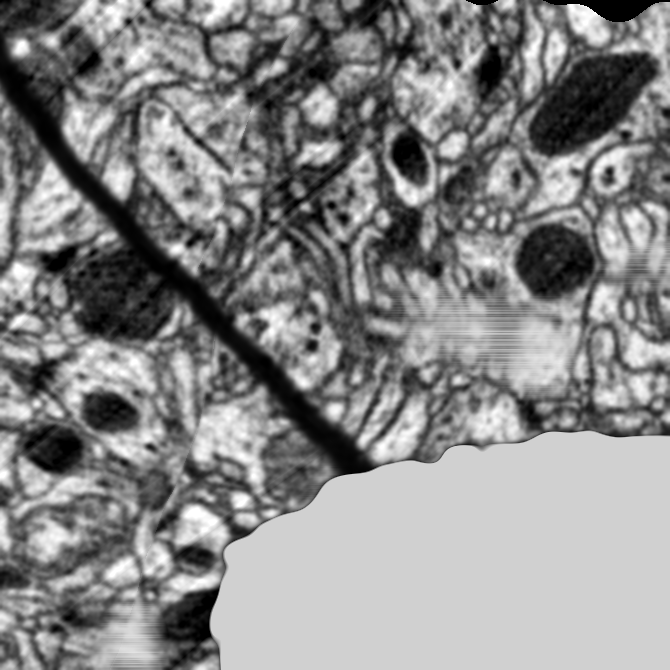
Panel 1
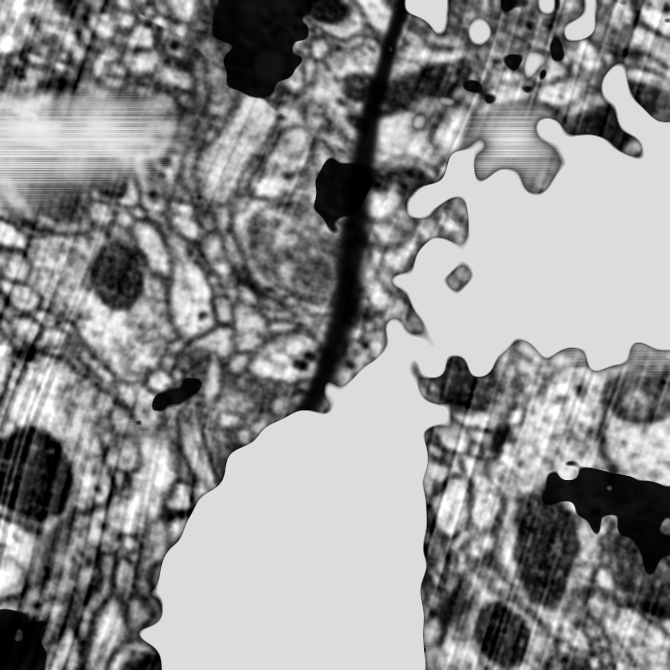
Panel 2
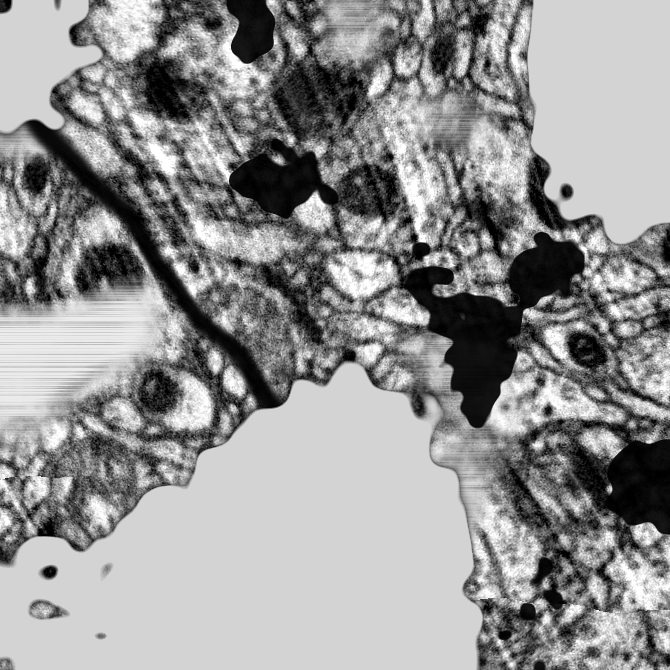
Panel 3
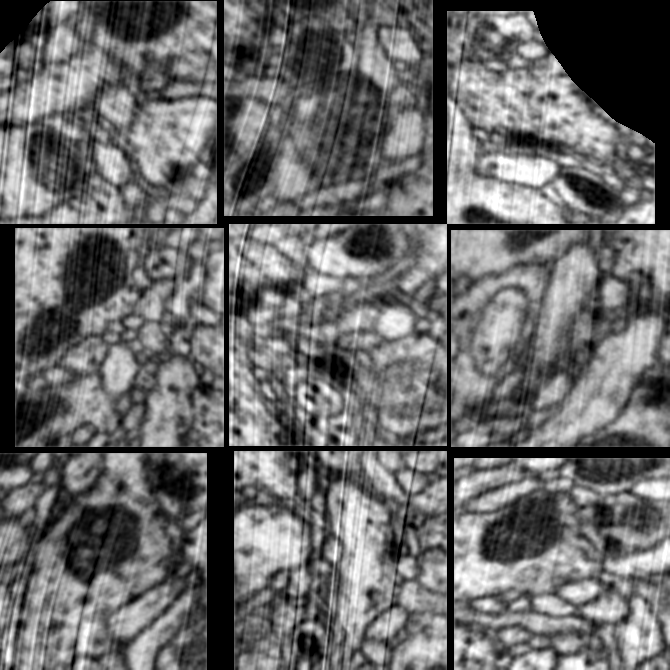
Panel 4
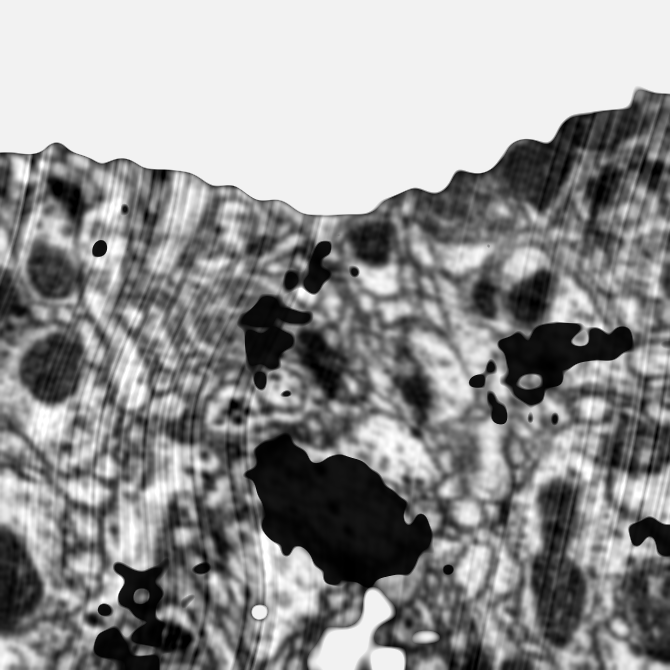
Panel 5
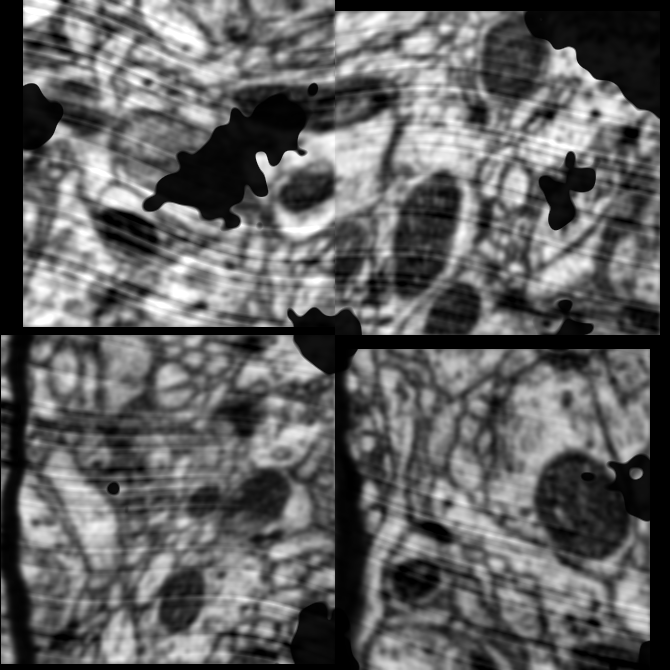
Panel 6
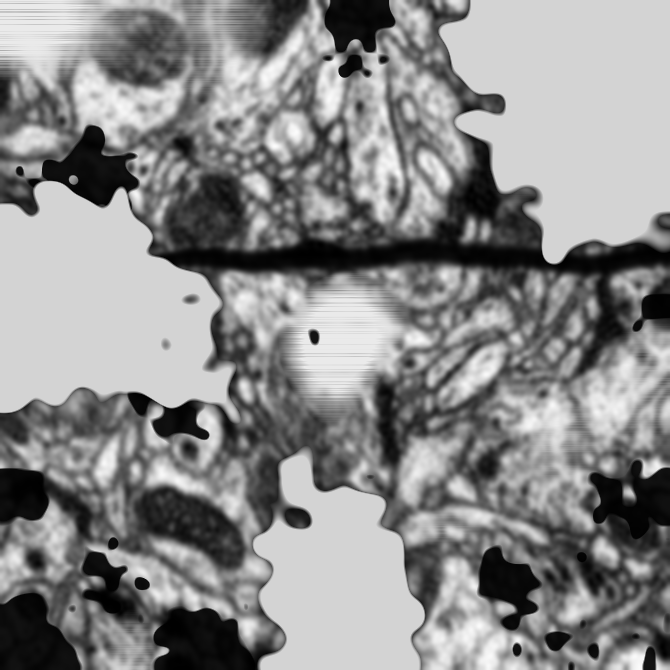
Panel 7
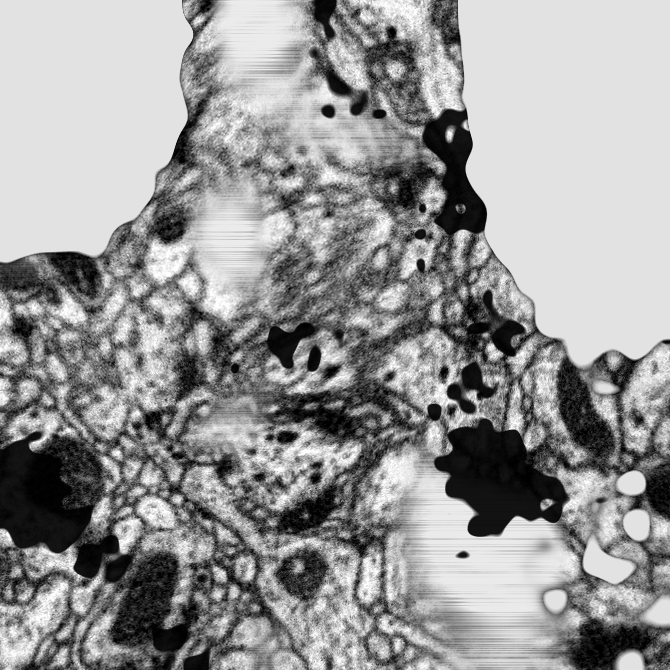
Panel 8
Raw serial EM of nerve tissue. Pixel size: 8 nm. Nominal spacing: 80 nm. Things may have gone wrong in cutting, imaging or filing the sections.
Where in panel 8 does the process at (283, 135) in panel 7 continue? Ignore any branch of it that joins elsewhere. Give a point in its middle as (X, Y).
(128, 530)

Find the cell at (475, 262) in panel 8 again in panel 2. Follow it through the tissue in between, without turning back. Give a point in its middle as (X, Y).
(150, 242)

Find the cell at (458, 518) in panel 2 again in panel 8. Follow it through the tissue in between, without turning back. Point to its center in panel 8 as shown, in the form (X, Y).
(158, 512)

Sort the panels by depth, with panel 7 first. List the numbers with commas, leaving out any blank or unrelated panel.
7, 1, 3, 6, 2, 5, 4, 8

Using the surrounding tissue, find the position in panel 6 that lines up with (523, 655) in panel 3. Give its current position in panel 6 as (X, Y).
(490, 273)

